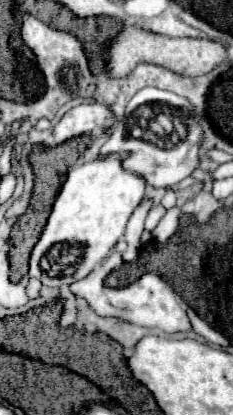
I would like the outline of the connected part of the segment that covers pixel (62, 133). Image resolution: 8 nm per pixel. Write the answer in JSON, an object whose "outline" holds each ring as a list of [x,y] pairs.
{"outline":[[[80,103],[66,111],[54,125],[54,141],[64,143],[72,137],[90,135],[96,137],[104,127],[112,125],[112,115],[98,103]]]}

